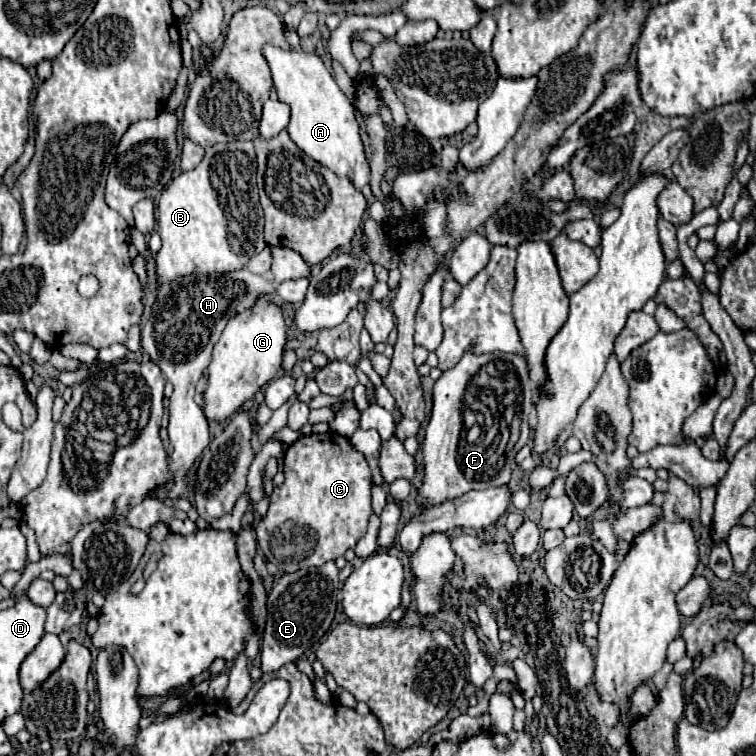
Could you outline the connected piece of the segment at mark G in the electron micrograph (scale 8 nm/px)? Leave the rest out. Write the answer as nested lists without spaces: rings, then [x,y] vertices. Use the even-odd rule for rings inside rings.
[[[265,296],[251,310],[231,318],[213,348],[213,360],[207,368],[207,388],[203,392],[203,414],[207,422],[223,422],[251,400],[269,380],[277,376],[285,352],[285,320],[281,310]]]

